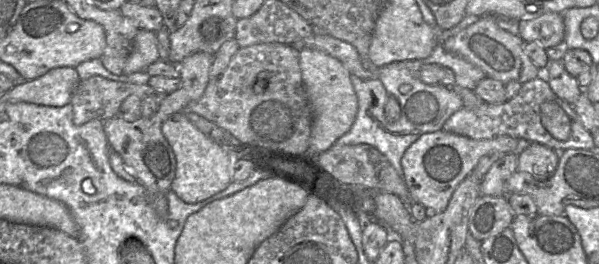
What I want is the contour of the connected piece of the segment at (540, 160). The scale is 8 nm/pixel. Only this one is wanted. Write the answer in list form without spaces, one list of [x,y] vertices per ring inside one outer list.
[[[530,143],[517,155],[517,170],[539,180],[547,179],[558,166],[559,154],[546,146]]]

